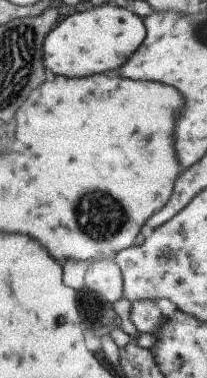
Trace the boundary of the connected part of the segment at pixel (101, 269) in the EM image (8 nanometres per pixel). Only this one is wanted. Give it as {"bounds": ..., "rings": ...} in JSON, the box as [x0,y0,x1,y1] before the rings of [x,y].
{"bounds":[87,260,125,304],"rings":[[[97,260],[87,275],[87,287],[112,304],[125,297],[125,275],[116,260]]]}

